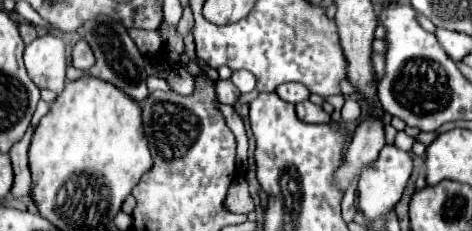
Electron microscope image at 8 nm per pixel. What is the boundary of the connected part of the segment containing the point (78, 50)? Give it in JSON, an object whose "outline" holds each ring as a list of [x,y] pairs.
{"outline":[[[84,40],[76,42],[76,46],[72,50],[72,66],[82,72],[88,72],[94,66],[94,54],[92,54],[88,42],[84,42]]]}

